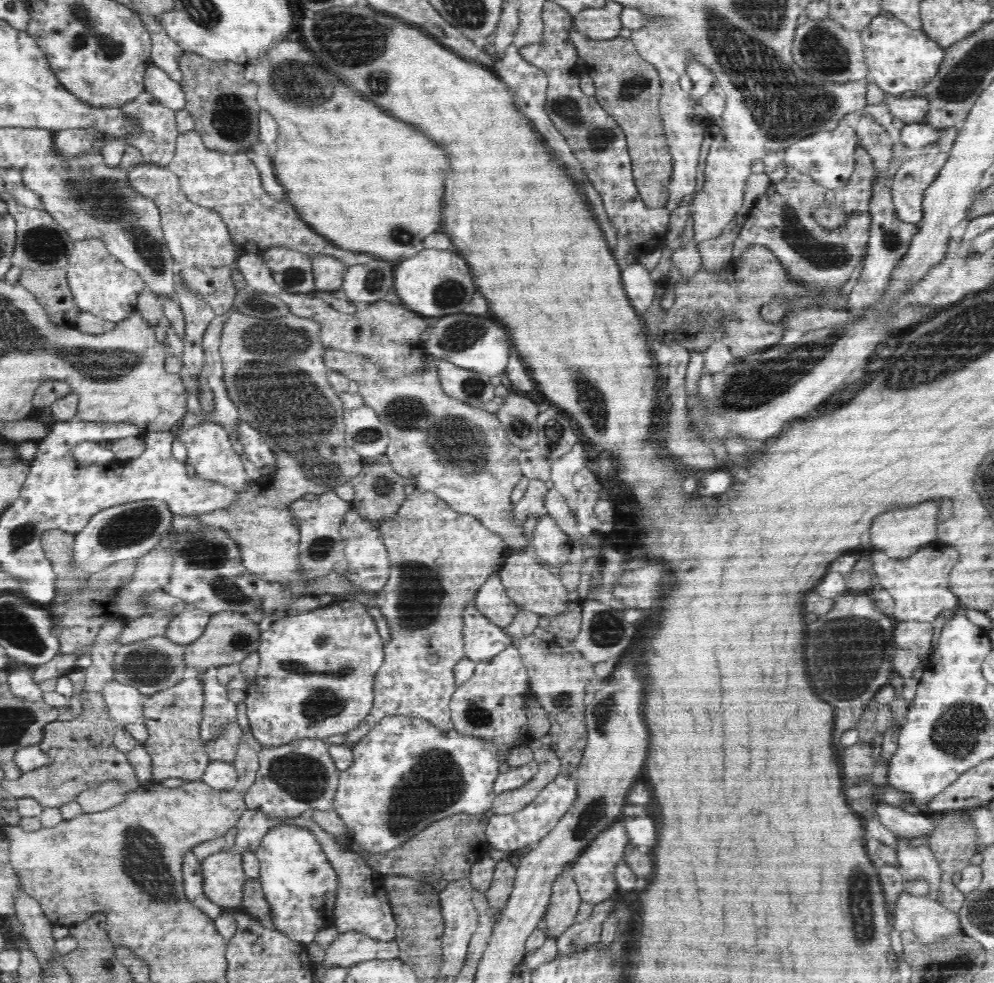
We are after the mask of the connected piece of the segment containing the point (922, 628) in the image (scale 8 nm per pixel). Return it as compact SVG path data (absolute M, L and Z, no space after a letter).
M902 622L894 632L894 642L898 649L914 651L920 664L926 666L929 650L932 646L932 622Z

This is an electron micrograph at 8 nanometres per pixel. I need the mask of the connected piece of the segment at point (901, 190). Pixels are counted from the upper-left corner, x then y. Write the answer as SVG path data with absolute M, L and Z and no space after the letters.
M930 150L926 155L908 159L893 177L892 204L897 218L907 223L921 222L922 197L944 166L949 153Z

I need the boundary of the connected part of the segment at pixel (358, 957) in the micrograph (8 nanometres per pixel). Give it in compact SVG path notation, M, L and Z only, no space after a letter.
M339 933L332 945L325 948L324 967L351 967L359 962L398 959L400 950L396 941L380 942L362 933Z

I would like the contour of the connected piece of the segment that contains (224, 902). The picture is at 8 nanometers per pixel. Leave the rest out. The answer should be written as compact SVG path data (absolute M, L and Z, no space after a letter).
M233 849L210 854L200 866L206 897L221 907L240 907L242 890L248 880L243 872L241 852Z

